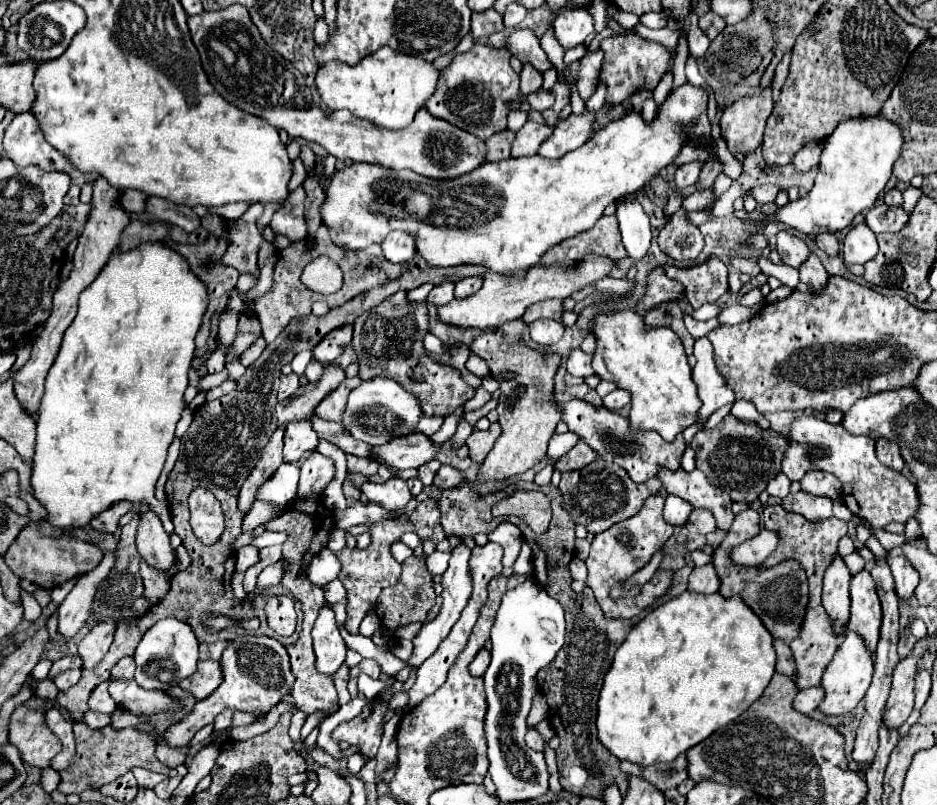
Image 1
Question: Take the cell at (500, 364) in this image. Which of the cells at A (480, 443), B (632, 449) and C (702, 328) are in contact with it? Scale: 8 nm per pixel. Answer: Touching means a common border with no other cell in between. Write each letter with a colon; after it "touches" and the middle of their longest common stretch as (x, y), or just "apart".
A: touches (494, 441)
B: touches (560, 411)
C: apart

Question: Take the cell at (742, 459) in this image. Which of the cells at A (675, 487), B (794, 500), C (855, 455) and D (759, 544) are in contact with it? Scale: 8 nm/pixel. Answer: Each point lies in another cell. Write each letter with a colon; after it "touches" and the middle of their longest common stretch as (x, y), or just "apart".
A: touches (714, 484)
B: apart
C: touches (784, 453)
D: apart

